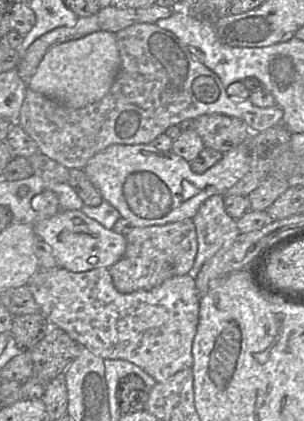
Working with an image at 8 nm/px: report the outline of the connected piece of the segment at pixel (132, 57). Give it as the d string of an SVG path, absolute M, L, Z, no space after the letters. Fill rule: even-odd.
M135 24L125 29L118 31L115 34L116 44L120 56L120 70L117 77L110 88L109 92L98 102L87 105L80 109L72 109L64 106L63 104L44 96L41 93L35 92L31 89L26 90L25 98L20 108L20 113L17 119L17 123L23 128L23 130L35 141L38 147L38 152L56 161L57 163L65 166L68 169L83 169L88 160L98 152L104 150L110 145L137 145L137 144L149 144L159 135L163 134L166 129L173 125L178 125L184 120L194 120L202 115L210 114L222 114L229 117L234 117L243 120L252 132L261 132L282 122L283 111L278 106L261 108L257 107L249 99L233 100L231 99L220 81L219 77L208 69L204 64L199 62L189 51L189 49L170 31L162 29L155 25L150 24Z

